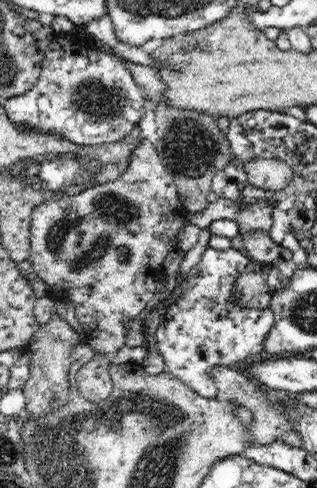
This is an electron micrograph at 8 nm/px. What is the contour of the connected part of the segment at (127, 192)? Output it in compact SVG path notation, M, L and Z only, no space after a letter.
M143 140L133 151L130 165L118 180L110 184L96 185L75 195L63 195L57 201L49 200L32 210L29 244L32 247L29 261L34 272L53 291L73 301L77 320L83 328L81 336L92 347L95 357L84 366L76 377L78 392L91 402L99 403L109 397L113 379L110 377L109 355L126 346L130 329L125 322L138 321L141 311L147 307L157 292L163 276L163 261L177 247L178 229L185 221L186 212L179 201L177 186L165 169L157 148L151 141Z

